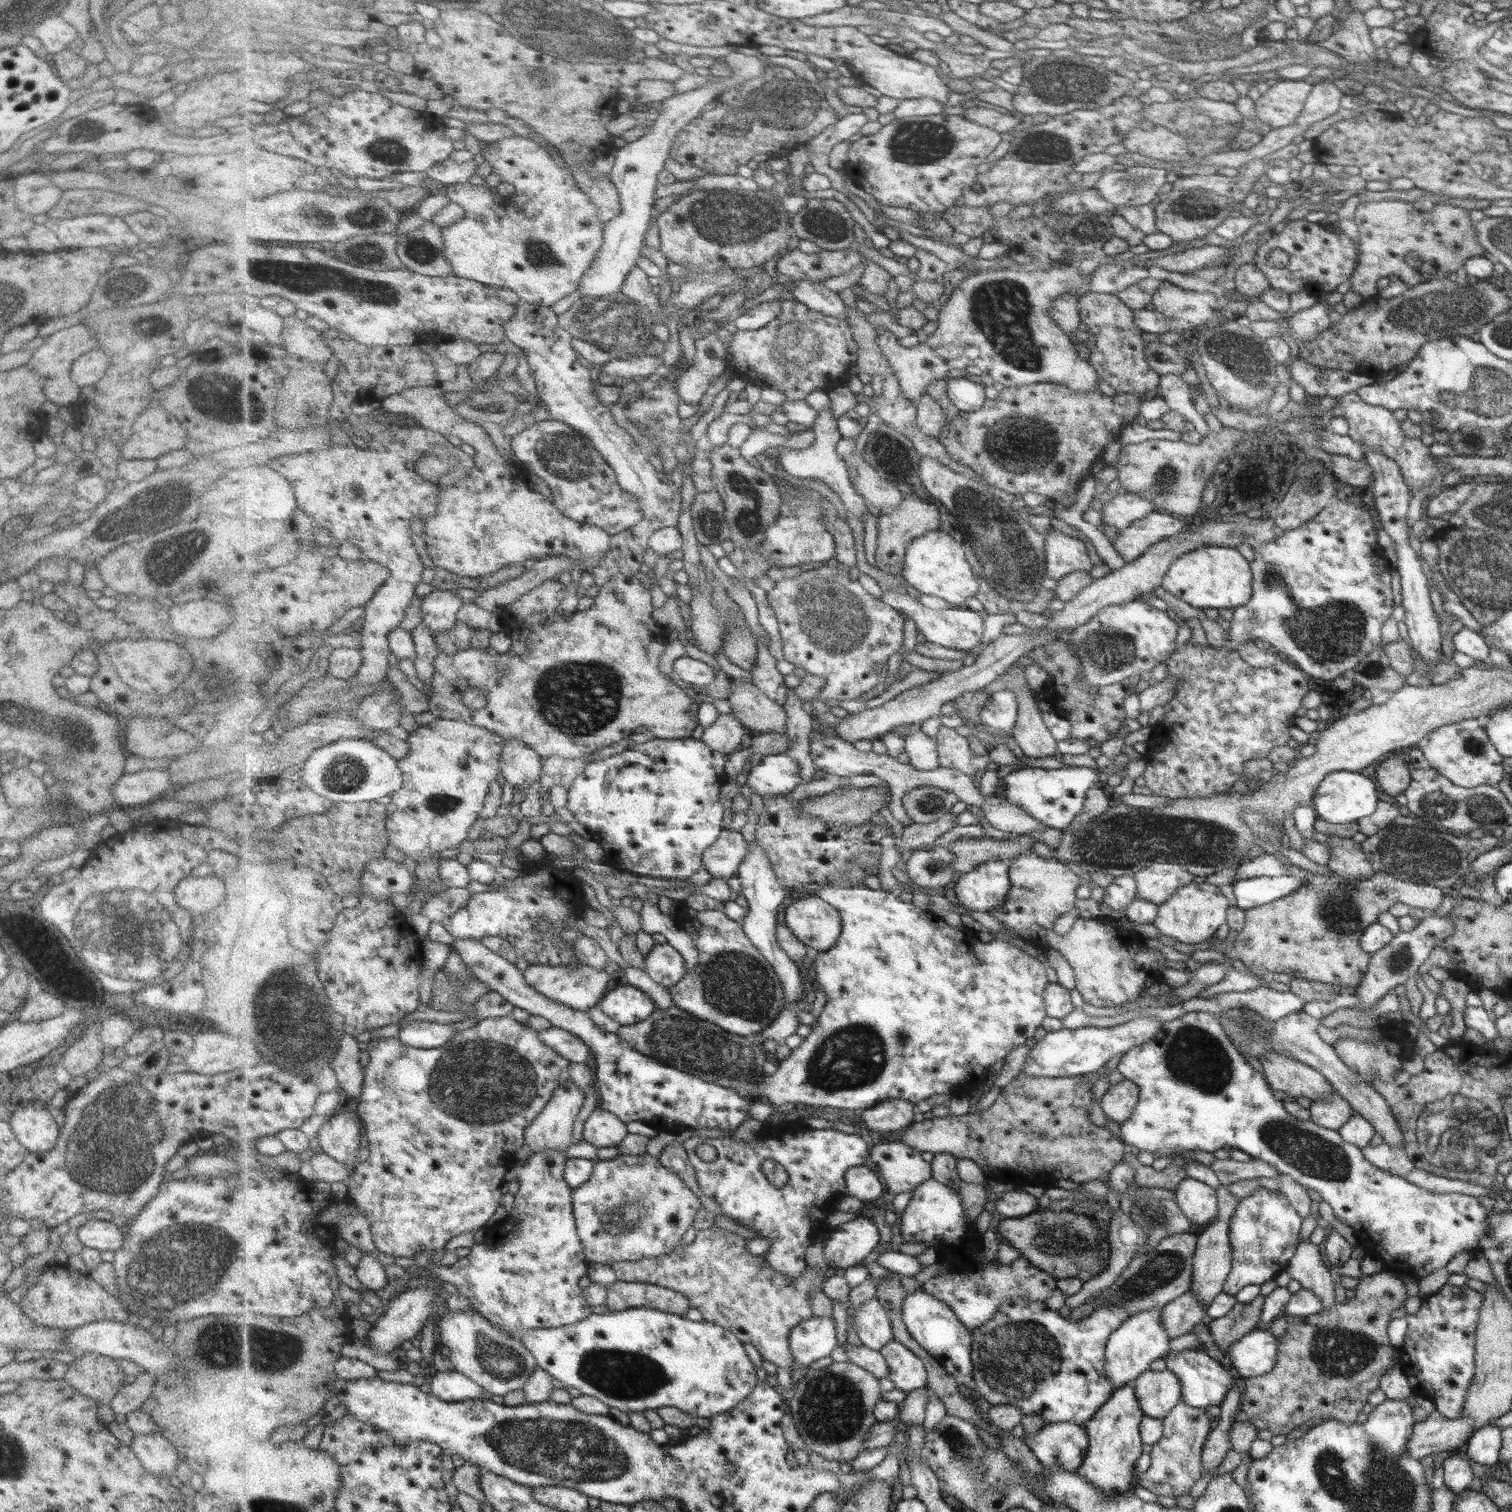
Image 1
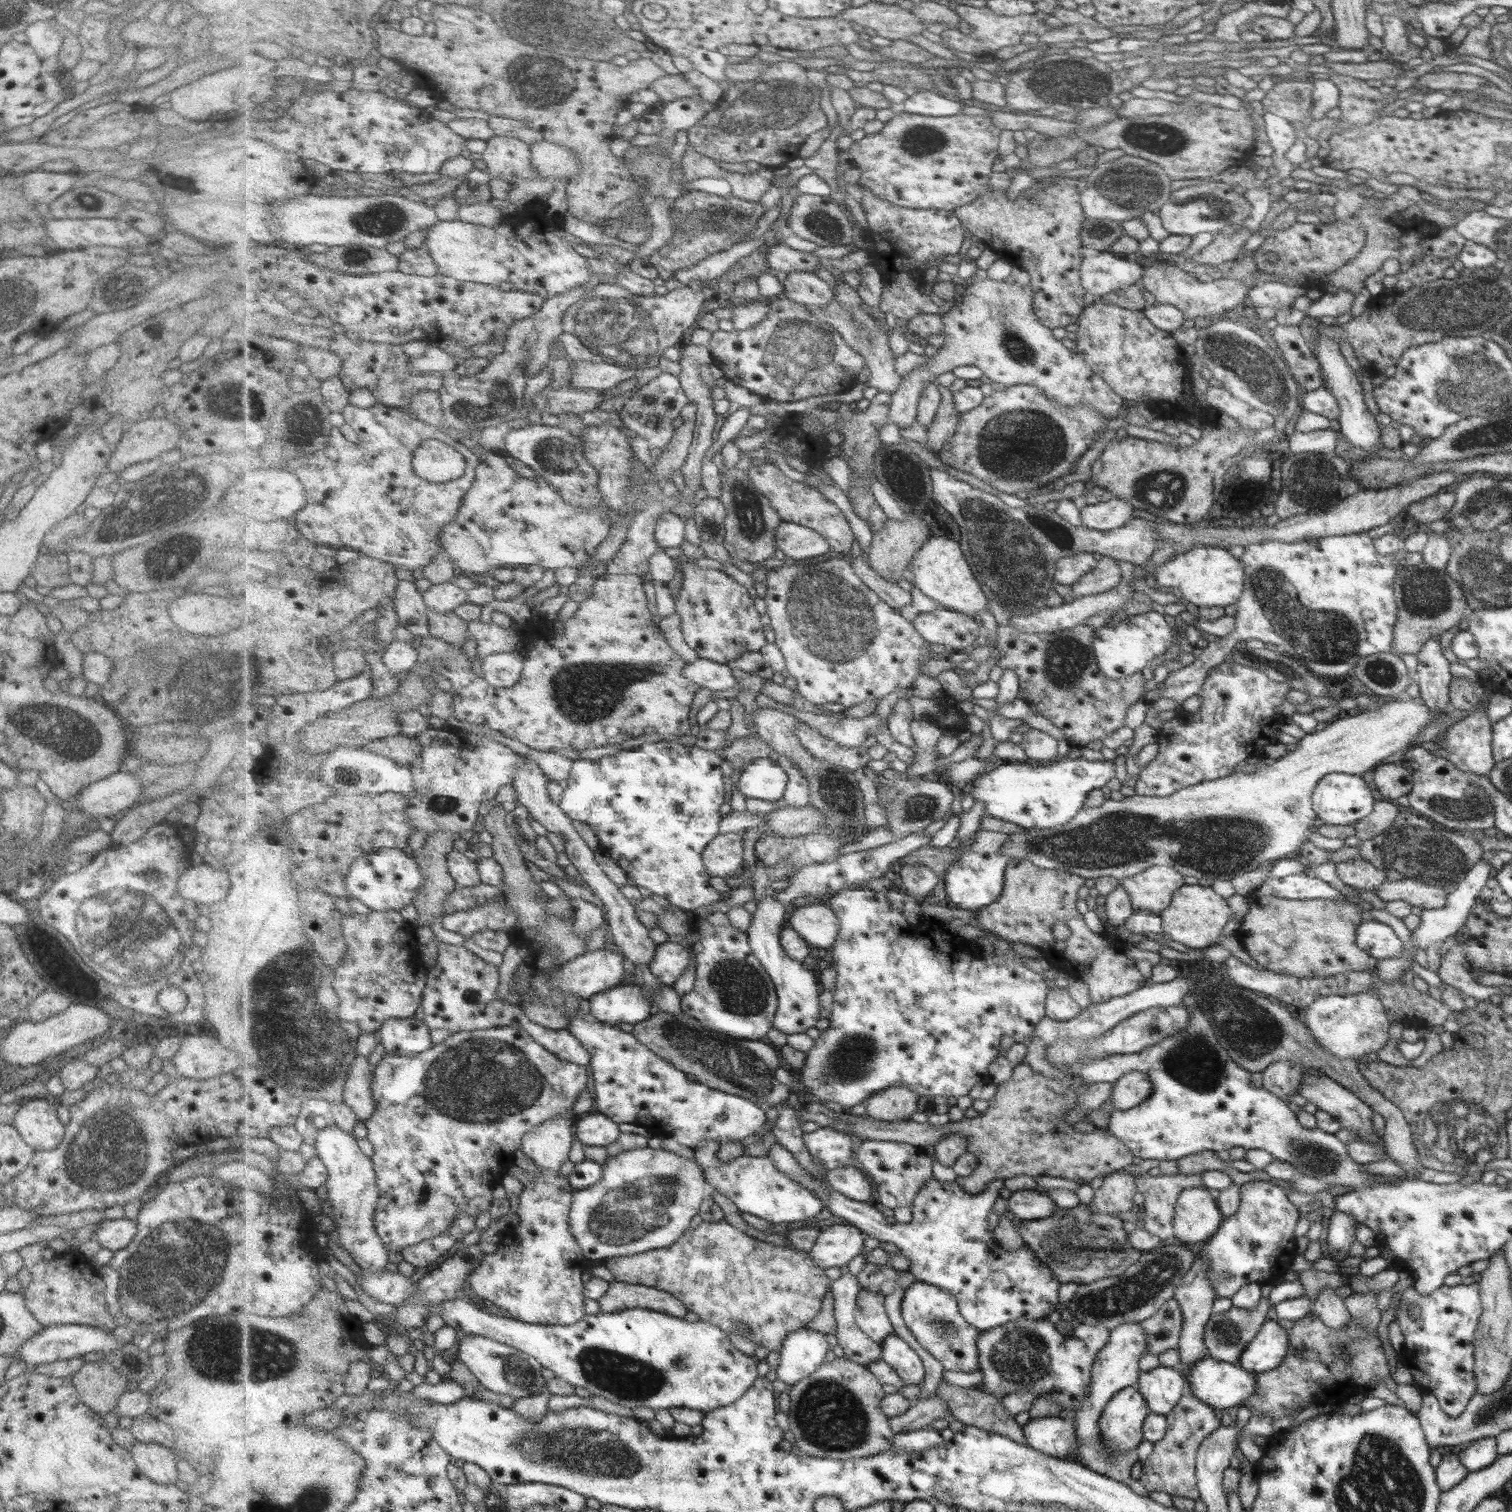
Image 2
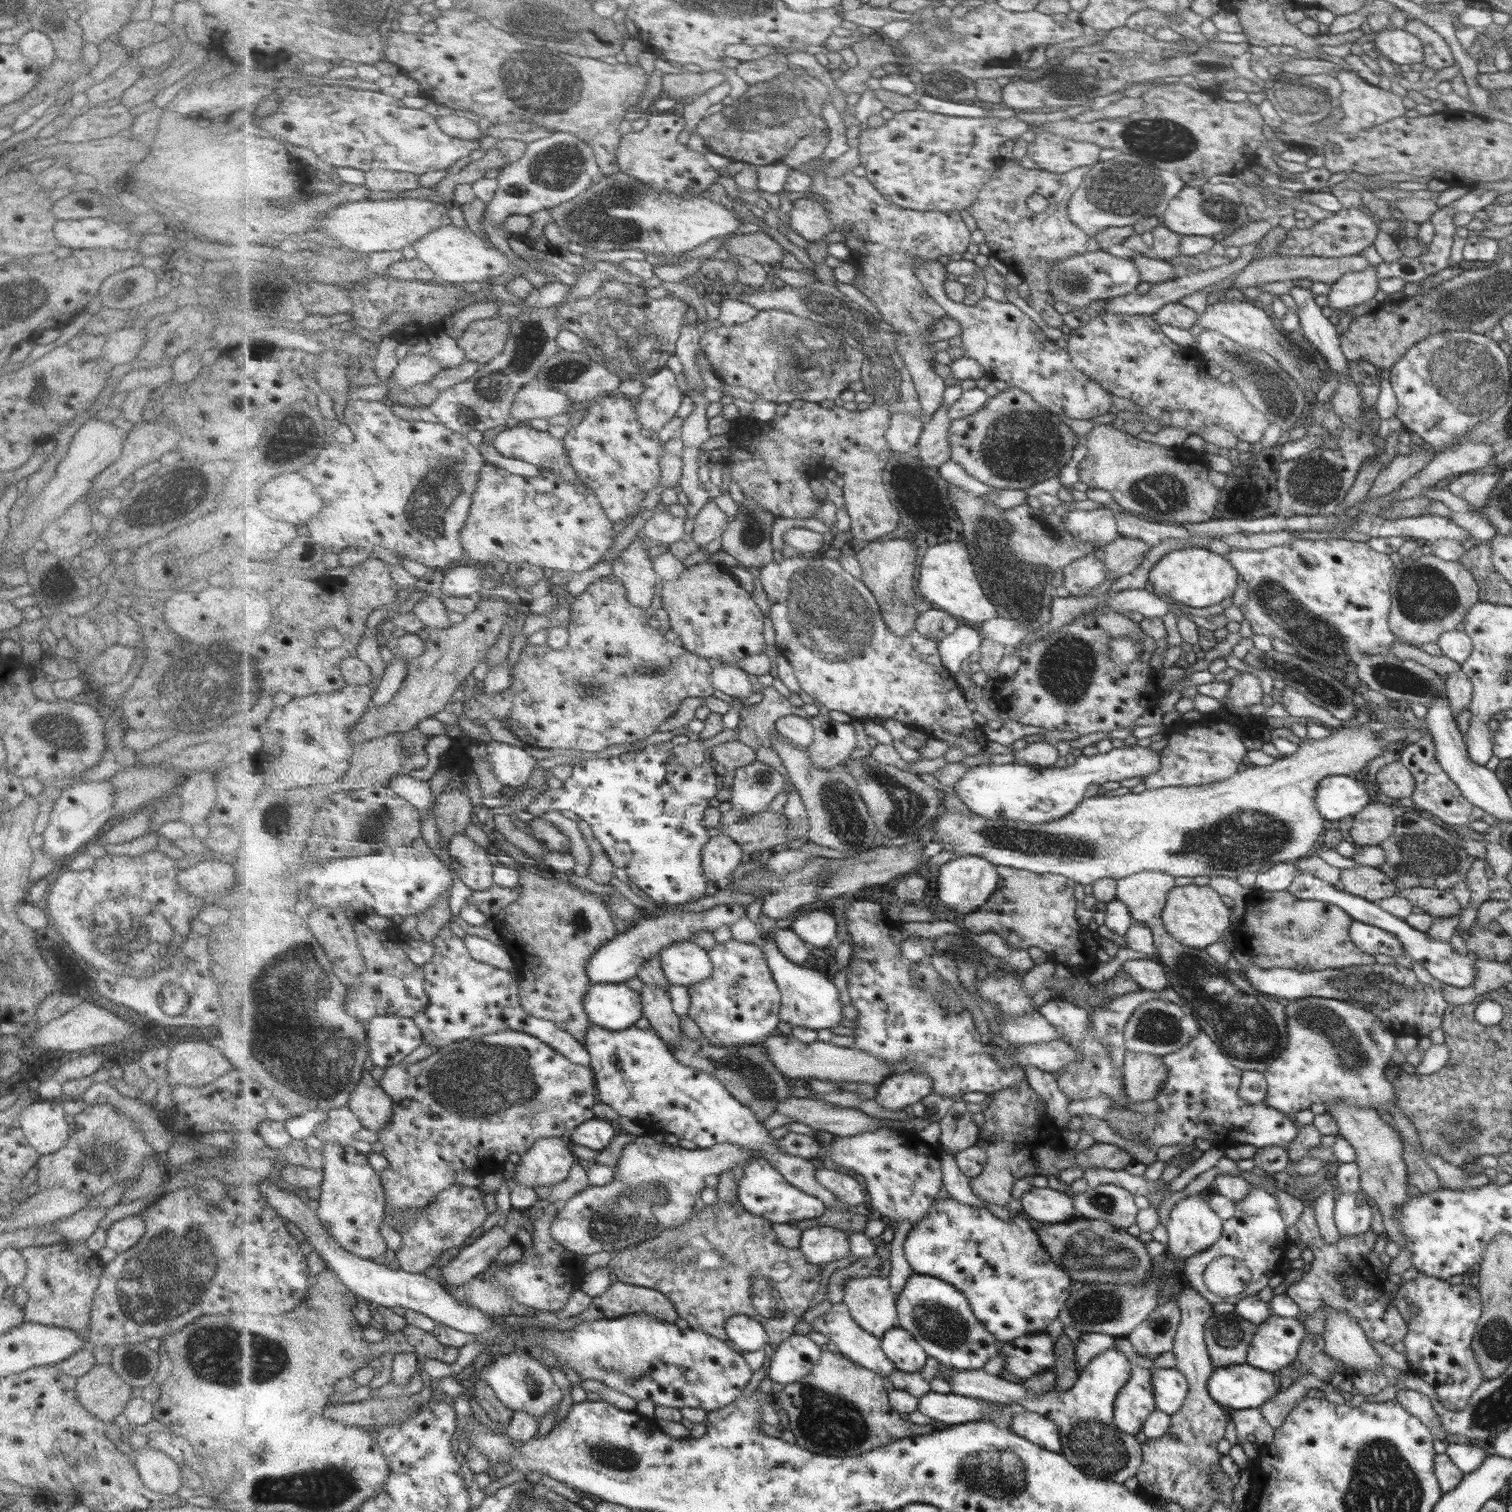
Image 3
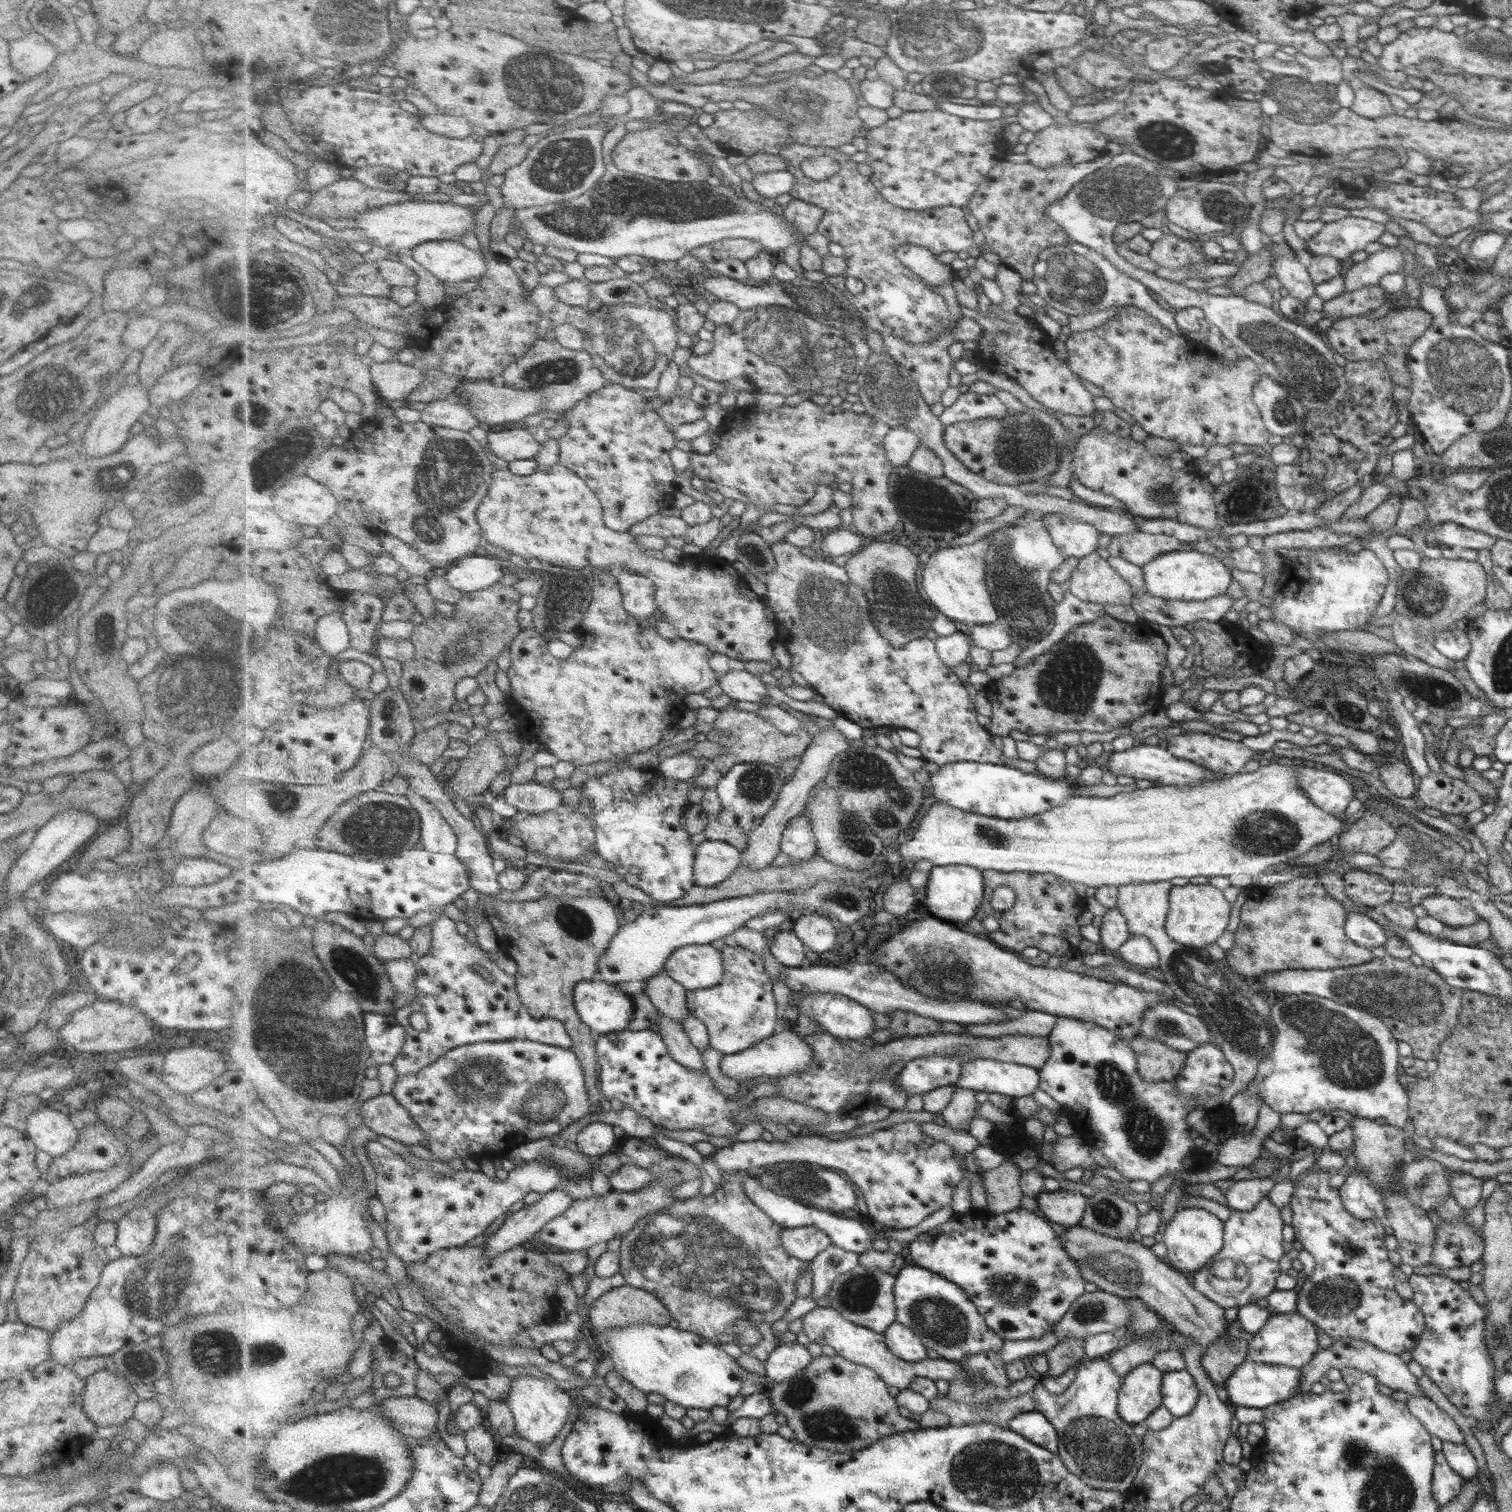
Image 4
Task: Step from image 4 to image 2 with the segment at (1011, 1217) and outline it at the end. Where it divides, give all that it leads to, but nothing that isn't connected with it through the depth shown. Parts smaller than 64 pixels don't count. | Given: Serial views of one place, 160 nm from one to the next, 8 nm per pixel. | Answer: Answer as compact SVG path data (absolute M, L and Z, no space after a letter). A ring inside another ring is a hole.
M583 1008L582 1012L574 1014L569 1029L593 1055L593 1061L590 1064L593 1068L597 1092L595 1110L609 1115L614 1122L645 1127L660 1137L672 1136L692 1149L712 1139L723 1143L741 1142L744 1138L764 1130L768 1122L766 1108L761 1107L757 1102L744 1098L742 1095L730 1094L716 1090L706 1083L700 1083L697 1078L690 1076L673 1062L662 1058L661 1055L654 1053L648 1046L638 1041L633 1032L624 1032L618 1026L600 1022L588 1008ZM779 1141L772 1145L768 1155L777 1162L780 1170L786 1171L797 1181L814 1189L834 1215L845 1218L870 1237L877 1238L879 1241L892 1242L900 1248L902 1254L912 1262L910 1270L918 1280L939 1286L944 1290L949 1290L954 1296L958 1296L962 1314L972 1326L978 1327L982 1332L1021 1318L1047 1318L1050 1313L1056 1311L1054 1306L1059 1303L1058 1288L1061 1283L1054 1276L1053 1270L1050 1270L1050 1267L1046 1266L1046 1263L1042 1262L1027 1244L1021 1249L1010 1252L1010 1250L1005 1250L994 1236L994 1227L991 1226L990 1218L994 1215L992 1208L1000 1200L1000 1190L1006 1188L1004 1180L995 1180L982 1194L975 1195L966 1192L956 1181L940 1181L934 1178L929 1180L918 1193L914 1220L908 1224L900 1222L892 1224L886 1220L887 1211L880 1205L852 1200L838 1192L830 1183L817 1180L800 1164L795 1154Z

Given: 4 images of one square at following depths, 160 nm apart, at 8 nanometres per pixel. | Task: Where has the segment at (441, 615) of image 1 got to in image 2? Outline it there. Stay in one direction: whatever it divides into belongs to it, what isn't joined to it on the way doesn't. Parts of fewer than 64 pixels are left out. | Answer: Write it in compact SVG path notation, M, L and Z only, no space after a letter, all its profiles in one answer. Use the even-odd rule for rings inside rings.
M454 582L432 585L425 592L429 608L433 608L442 614L450 614L460 606L468 603L468 591Z

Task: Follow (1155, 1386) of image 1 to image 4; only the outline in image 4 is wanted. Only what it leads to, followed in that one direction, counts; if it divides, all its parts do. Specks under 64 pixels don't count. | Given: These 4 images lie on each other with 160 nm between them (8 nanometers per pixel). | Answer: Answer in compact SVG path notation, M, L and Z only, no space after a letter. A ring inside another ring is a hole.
M1185 1368L1164 1373L1161 1391L1163 1405L1174 1417L1186 1416L1197 1404L1200 1395L1196 1379Z

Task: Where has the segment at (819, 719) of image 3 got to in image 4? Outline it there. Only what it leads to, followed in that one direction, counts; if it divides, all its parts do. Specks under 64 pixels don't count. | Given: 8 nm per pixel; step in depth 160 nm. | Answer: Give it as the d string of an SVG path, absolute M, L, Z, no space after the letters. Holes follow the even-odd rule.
M835 725L824 729L820 728L819 733L814 736L809 749L802 756L802 762L792 775L792 779L785 785L780 800L774 805L770 814L766 816L762 826L750 834L749 848L744 851L744 866L751 869L763 869L774 864L776 857L783 851L783 836L788 825L807 809L812 791L830 774L833 760L836 760L838 755L851 747L850 741L850 739L846 738L846 734L838 730Z

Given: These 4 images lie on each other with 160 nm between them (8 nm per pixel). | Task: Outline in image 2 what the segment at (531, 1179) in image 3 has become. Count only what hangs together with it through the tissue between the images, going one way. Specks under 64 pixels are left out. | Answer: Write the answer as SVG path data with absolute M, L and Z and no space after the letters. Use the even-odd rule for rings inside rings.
M560 1116L526 1134L522 1150L538 1166L560 1170L570 1160L572 1146L577 1139L573 1118Z

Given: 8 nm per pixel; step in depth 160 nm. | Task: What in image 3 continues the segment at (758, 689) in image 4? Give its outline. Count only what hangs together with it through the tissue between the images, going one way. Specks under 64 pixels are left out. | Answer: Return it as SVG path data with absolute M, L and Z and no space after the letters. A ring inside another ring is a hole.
M723 664L712 673L714 686L722 692L738 699L748 698L754 692L752 676L741 666Z

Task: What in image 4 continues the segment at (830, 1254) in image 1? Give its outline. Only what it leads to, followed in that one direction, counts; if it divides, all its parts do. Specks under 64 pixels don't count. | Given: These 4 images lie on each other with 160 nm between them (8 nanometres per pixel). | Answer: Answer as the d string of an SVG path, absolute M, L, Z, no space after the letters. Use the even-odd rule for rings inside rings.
M816 1226L787 1228L783 1239L789 1254L808 1264L814 1262L824 1250L835 1245L834 1239Z

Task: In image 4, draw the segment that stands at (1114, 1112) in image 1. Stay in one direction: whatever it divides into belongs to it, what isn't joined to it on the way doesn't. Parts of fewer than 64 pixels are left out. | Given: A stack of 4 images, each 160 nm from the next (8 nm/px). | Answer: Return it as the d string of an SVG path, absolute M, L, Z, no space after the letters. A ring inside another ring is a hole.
M1136 1037L1130 1042L1138 1056L1137 1070L1144 1082L1170 1082L1186 1064L1186 1053L1178 1052L1166 1044Z

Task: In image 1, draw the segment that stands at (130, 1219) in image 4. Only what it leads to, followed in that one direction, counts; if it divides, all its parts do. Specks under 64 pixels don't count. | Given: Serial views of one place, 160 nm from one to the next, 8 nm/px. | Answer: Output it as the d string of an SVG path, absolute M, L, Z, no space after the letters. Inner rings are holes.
M94 1215L74 1232L82 1246L116 1252L122 1246L126 1228L120 1228L112 1220L106 1221Z

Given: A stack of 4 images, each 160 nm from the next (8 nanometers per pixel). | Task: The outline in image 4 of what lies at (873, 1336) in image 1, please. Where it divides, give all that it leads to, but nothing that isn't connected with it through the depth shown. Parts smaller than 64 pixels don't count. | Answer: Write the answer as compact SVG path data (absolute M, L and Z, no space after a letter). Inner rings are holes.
M859 1264L858 1268L838 1278L827 1295L831 1298L832 1306L836 1310L841 1310L846 1318L860 1326L870 1327L872 1330L885 1334L897 1321L896 1285L897 1276L892 1276L888 1271L878 1268L868 1270Z

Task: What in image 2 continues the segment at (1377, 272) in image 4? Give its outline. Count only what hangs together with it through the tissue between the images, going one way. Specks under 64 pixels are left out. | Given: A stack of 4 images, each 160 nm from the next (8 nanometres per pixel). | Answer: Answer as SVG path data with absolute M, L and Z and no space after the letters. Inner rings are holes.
M1344 288L1338 289L1338 293L1330 294L1324 292L1318 300L1306 308L1306 316L1320 320L1323 316L1337 318L1343 314L1350 313L1356 294L1352 294Z

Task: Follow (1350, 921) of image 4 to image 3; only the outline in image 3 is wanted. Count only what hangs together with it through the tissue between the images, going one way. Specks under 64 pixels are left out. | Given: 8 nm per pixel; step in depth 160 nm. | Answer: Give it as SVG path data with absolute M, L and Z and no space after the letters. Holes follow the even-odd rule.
M1353 921L1350 936L1357 947L1368 954L1386 954L1386 956L1408 956L1403 942L1391 932Z

